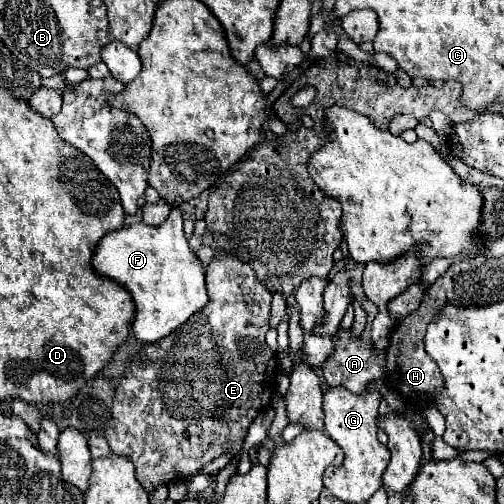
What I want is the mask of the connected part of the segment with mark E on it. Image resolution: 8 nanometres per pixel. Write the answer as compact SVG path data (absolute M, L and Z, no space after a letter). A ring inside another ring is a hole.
M225 252L215 254L213 262L205 268L205 276L211 302L167 338L137 352L115 390L113 420L105 438L115 456L133 460L137 480L147 492L195 476L195 472L225 452L237 456L251 422L273 396L277 358L265 342L271 314L271 292L259 284L249 264L241 264L241 260L227 256Z

